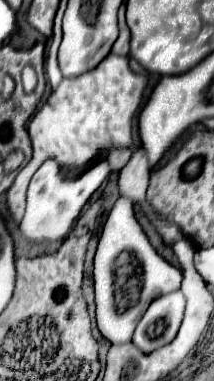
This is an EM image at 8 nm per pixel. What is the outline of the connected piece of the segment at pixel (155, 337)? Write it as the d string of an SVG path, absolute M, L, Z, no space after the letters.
M181 291L167 293L155 299L143 319L139 321L133 343L143 351L151 353L167 343L171 343L179 331L185 311L185 297Z

